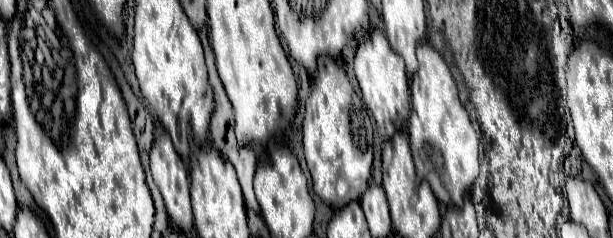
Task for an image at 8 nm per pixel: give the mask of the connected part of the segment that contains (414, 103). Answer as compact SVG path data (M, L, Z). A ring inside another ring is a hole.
M427 41L417 45L419 67L411 81L411 115L409 137L415 159L415 169L421 179L427 179L435 197L445 205L463 205L463 195L471 189L479 175L479 135L471 125L469 113L459 101L459 91L449 71L447 61Z

